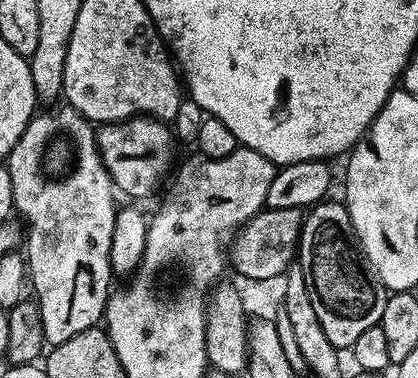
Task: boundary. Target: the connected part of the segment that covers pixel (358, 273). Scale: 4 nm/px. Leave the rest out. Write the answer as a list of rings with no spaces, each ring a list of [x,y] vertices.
[[[330,200],[319,201],[305,214],[296,257],[308,274],[308,280],[312,286],[310,291],[312,307],[315,308],[316,316],[324,327],[324,335],[328,335],[328,343],[332,343],[339,351],[345,351],[356,343],[356,339],[360,339],[363,331],[368,331],[368,327],[381,322],[388,293],[374,276],[363,254],[362,246],[354,235],[350,212],[346,210],[341,200]]]

